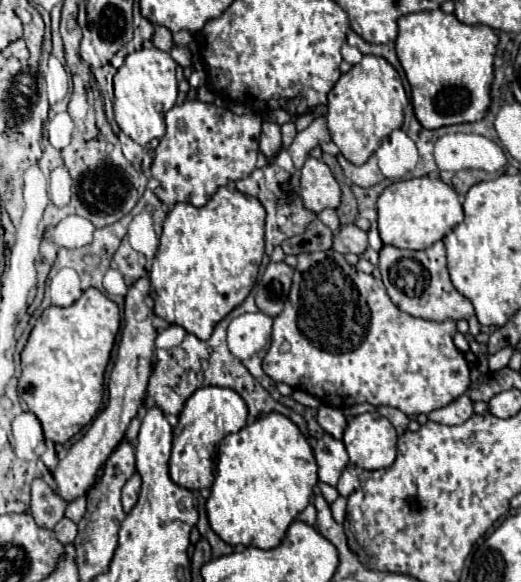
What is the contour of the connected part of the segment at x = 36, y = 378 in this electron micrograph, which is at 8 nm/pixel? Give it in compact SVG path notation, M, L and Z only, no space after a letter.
M87 288L69 308L49 306L21 352L23 374L17 392L39 418L45 438L65 444L93 422L103 404L103 376L120 330L119 307L97 288Z

